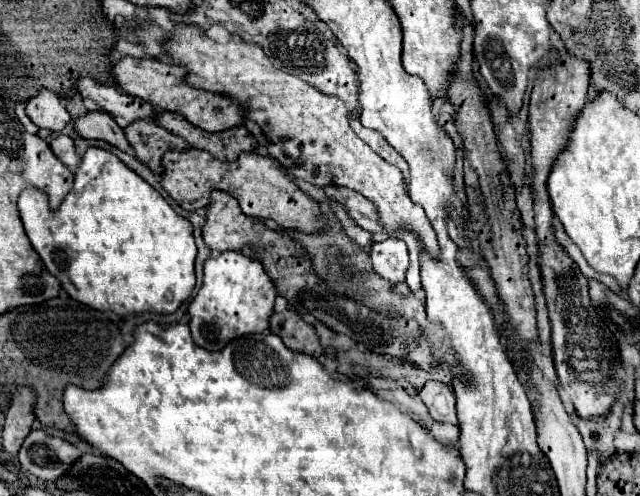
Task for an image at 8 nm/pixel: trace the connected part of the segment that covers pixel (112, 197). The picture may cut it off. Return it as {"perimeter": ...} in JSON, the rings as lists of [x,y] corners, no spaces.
{"perimeter":[[[86,149],[74,175],[74,187],[58,209],[50,207],[48,197],[44,197],[40,189],[26,187],[18,195],[18,211],[26,235],[46,269],[62,283],[72,299],[78,299],[92,309],[114,311],[122,317],[136,311],[172,313],[190,297],[196,285],[196,245],[190,221],[180,217],[156,189],[106,149]]]}

